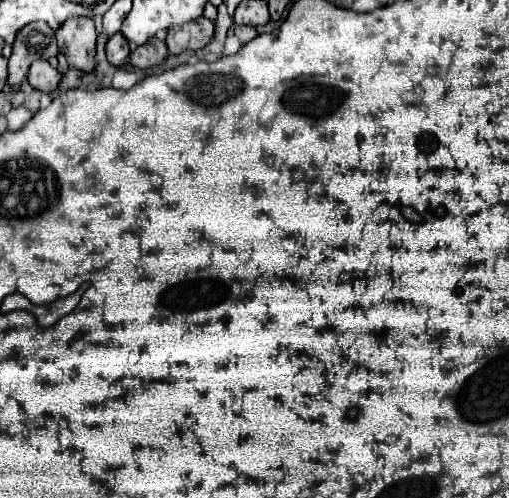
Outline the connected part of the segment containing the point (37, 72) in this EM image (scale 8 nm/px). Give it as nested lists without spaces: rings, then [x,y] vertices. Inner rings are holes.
[[[36,61],[32,67],[30,67],[30,75],[28,75],[28,83],[38,89],[38,91],[44,91],[44,93],[52,93],[56,91],[58,83],[60,83],[62,75],[50,67],[48,61]]]

